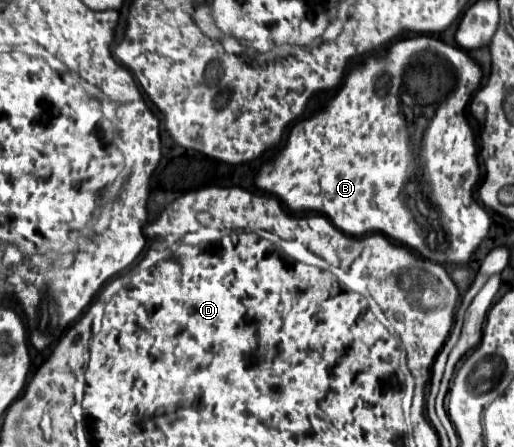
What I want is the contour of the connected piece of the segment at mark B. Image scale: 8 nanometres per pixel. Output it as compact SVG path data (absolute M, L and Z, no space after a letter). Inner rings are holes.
M431 35L399 39L383 55L369 57L365 63L355 65L333 97L311 117L291 127L285 145L261 165L255 185L283 201L291 213L313 211L325 215L347 235L361 237L367 233L383 233L433 263L467 265L491 229L489 213L475 199L481 169L475 131L467 117L467 103L479 89L481 79L483 67L461 47L453 47ZM427 185L433 185L435 207L431 205L431 189ZM419 209L439 211L439 229L429 229L429 239L425 239L423 227L417 223ZM455 213L461 213L459 229L455 227Z

